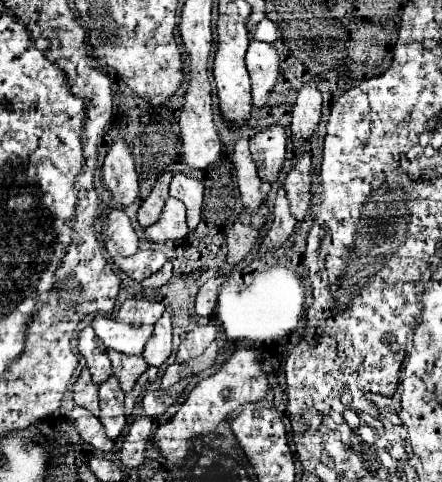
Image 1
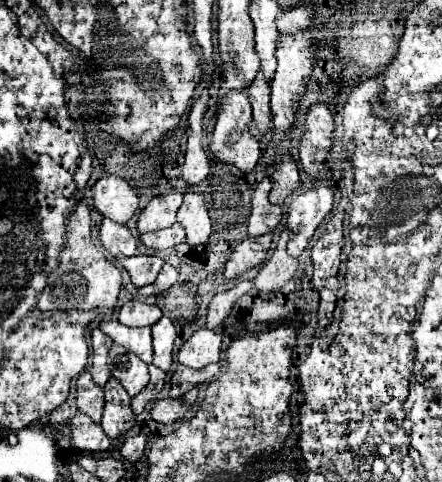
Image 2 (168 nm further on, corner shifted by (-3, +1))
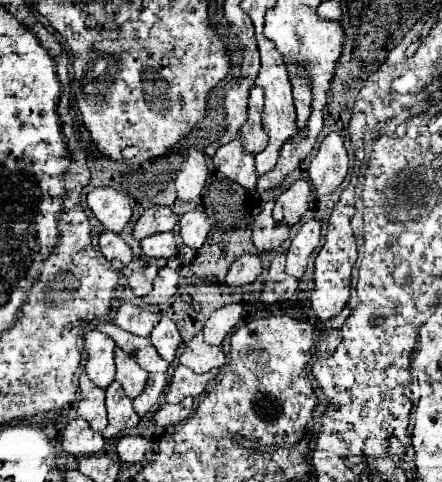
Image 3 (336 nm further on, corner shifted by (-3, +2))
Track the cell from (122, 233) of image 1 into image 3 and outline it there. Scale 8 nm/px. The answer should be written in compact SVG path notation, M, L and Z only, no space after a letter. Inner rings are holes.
M104 231L100 235L100 251L108 261L118 259L122 265L128 265L132 261L132 249L124 243L118 233L112 231Z

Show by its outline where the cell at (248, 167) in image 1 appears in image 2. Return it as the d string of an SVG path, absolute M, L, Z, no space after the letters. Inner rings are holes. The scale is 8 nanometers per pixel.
M266 176L256 184L256 190L252 194L252 214L248 220L250 236L262 236L268 230L274 230L282 218L280 206L272 204L268 200L270 188L272 188L272 184L270 184L270 178L266 178Z

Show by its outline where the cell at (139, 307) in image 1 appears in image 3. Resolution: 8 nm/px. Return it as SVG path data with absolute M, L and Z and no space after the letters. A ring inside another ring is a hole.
M122 303L114 315L114 323L118 327L140 337L148 337L150 331L158 325L158 321L160 321L160 313L136 307L132 303Z

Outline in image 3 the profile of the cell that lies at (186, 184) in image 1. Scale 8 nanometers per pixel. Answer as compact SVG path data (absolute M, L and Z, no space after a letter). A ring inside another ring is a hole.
M188 211L180 217L180 237L184 239L184 245L190 249L200 249L206 241L206 235L210 231L210 225L206 221L204 211Z

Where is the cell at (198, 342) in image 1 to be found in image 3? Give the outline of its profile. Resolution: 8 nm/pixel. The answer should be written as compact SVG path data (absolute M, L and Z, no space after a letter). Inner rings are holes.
M198 333L180 355L180 363L194 373L204 373L210 369L220 369L224 365L224 353L220 347L210 347L204 343L204 335Z

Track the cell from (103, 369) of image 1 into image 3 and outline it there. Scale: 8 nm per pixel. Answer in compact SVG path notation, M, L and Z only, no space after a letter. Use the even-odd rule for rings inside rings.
M98 329L88 331L84 335L84 349L86 349L86 375L102 389L106 389L114 381L116 365L114 365L114 347L116 343L100 333Z

